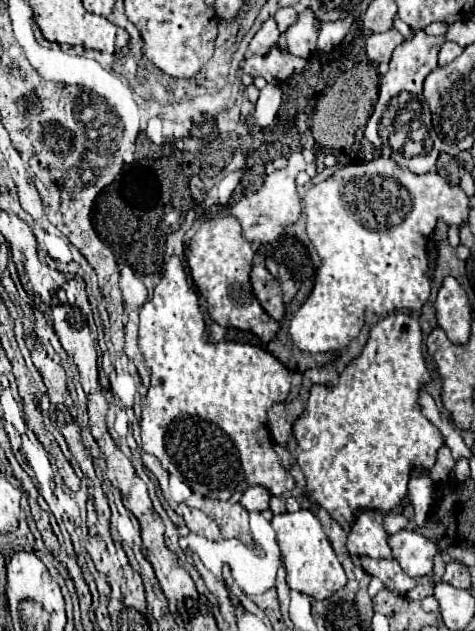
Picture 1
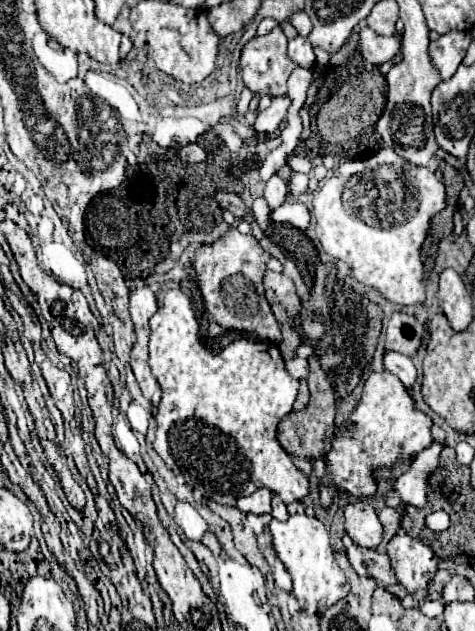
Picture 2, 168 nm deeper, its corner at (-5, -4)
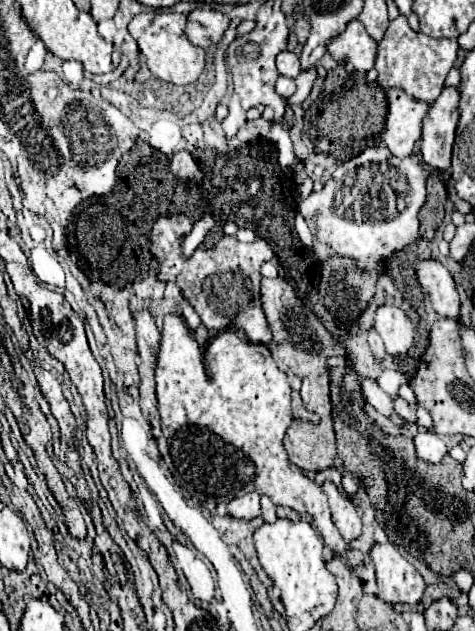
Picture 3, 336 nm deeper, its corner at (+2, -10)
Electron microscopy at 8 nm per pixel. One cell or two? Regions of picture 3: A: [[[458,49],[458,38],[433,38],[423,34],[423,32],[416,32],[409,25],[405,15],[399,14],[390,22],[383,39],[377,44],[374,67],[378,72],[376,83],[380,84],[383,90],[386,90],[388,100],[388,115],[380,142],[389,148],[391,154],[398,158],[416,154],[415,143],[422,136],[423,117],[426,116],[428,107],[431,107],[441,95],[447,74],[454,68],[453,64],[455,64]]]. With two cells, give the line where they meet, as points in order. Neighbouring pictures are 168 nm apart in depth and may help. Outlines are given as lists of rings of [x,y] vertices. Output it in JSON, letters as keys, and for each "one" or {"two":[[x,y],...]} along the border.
{"A":{"two":[[386,90],[391,87],[402,89],[428,106]]}}

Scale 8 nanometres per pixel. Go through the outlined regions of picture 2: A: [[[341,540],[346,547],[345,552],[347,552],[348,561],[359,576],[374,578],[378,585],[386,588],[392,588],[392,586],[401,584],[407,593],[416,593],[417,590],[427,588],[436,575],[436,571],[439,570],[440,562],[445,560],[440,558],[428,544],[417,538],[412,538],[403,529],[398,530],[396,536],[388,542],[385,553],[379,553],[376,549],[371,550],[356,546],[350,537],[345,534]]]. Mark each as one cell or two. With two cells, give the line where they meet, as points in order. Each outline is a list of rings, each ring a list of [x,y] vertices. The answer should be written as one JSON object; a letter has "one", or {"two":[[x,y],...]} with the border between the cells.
{"A":{"two":[[386,552],[391,569],[399,583]]}}

